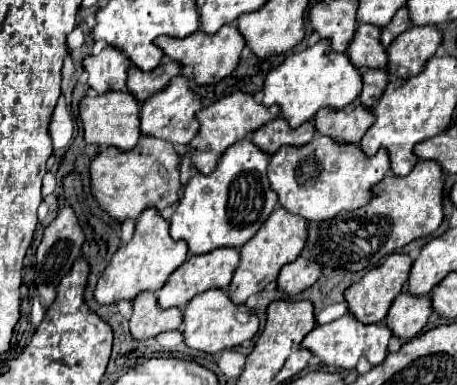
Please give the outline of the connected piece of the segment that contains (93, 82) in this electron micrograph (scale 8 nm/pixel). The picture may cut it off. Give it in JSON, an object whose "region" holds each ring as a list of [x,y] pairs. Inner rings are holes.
{"region":[[[105,47],[99,55],[89,55],[83,61],[83,69],[89,73],[87,85],[97,93],[125,91],[129,59],[119,49]]]}

